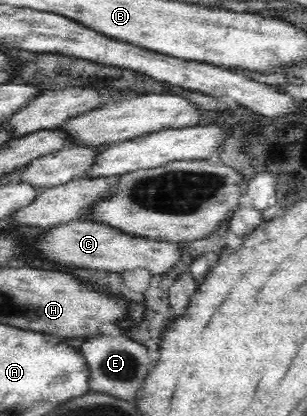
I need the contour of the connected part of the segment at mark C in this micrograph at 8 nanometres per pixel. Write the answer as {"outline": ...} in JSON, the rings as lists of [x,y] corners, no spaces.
{"outline":[[[76,220],[58,224],[42,237],[38,237],[34,245],[34,253],[42,261],[74,265],[82,269],[106,269],[106,271],[132,271],[144,268],[151,275],[163,274],[173,269],[181,256],[181,243],[168,243],[135,237],[123,231],[113,229],[106,223]]]}

